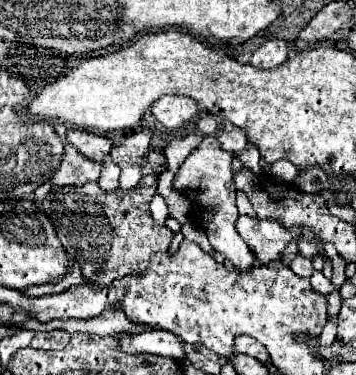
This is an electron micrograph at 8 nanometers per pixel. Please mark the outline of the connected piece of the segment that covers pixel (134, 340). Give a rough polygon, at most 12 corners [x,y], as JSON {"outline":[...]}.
{"outline":[[164,329],[120,337],[126,353],[184,359],[182,341]]}

